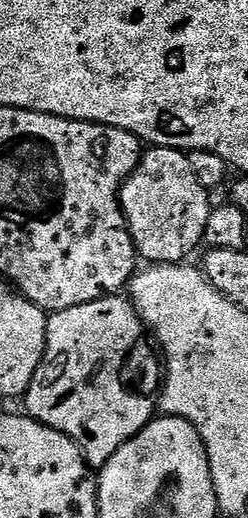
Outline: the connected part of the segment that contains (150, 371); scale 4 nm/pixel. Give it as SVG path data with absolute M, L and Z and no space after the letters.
M105 296L74 308L55 311L49 317L44 355L27 394L22 398L27 417L74 440L93 468L104 467L122 444L148 426L157 413L157 395L162 389L161 355L135 305L127 297L120 297L124 296Z

